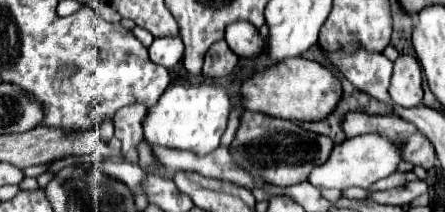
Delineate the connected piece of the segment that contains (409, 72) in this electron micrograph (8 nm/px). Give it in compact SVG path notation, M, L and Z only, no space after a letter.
M399 55L393 67L389 95L399 107L417 107L423 99L423 77L415 57Z

